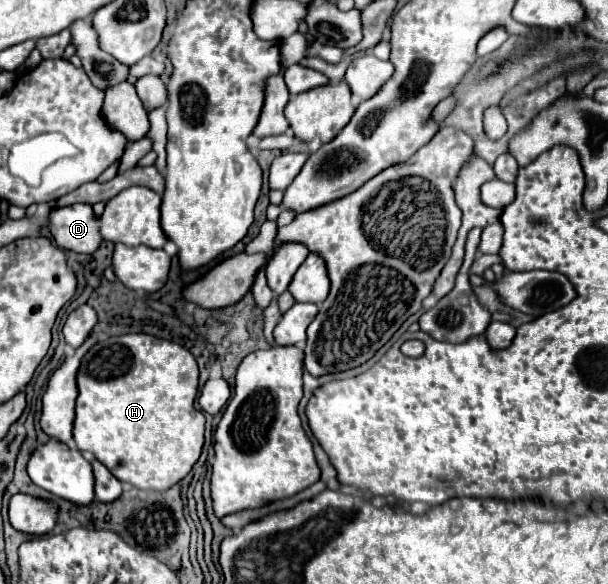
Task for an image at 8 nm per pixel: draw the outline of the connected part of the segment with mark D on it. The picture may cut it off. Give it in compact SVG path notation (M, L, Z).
M86 204L54 208L50 212L50 232L60 248L66 248L72 252L82 252L82 254L96 252L104 240L100 234L100 218L94 214L92 206L86 206Z

